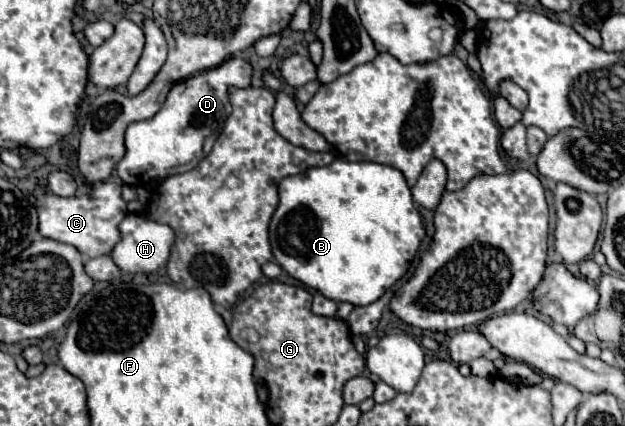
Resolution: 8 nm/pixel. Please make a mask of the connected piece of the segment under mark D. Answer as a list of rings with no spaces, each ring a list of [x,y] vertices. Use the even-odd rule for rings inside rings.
[[[229,58],[217,68],[199,72],[183,82],[177,82],[161,110],[143,122],[129,124],[125,132],[125,146],[127,152],[123,160],[117,164],[119,178],[129,186],[145,186],[151,180],[163,180],[173,174],[183,174],[193,168],[205,158],[203,146],[207,138],[215,138],[231,114],[229,102],[229,88],[251,88],[251,74],[253,68],[243,58]]]

